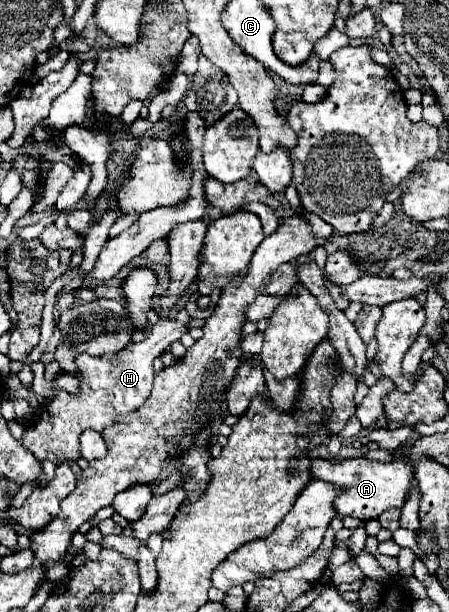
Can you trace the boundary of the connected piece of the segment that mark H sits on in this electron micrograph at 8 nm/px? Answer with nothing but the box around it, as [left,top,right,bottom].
[22,320,188,464]

